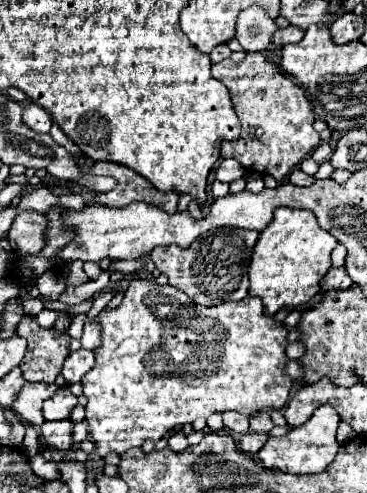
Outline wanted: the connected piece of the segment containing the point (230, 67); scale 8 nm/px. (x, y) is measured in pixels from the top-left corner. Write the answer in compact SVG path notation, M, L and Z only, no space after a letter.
M245 54L241 62L225 58L223 62L213 64L211 70L213 76L227 86L241 122L239 140L223 142L221 156L235 158L247 172L271 174L277 182L287 180L287 176L319 146L321 140L319 132L313 128L315 112L305 90L265 54Z

